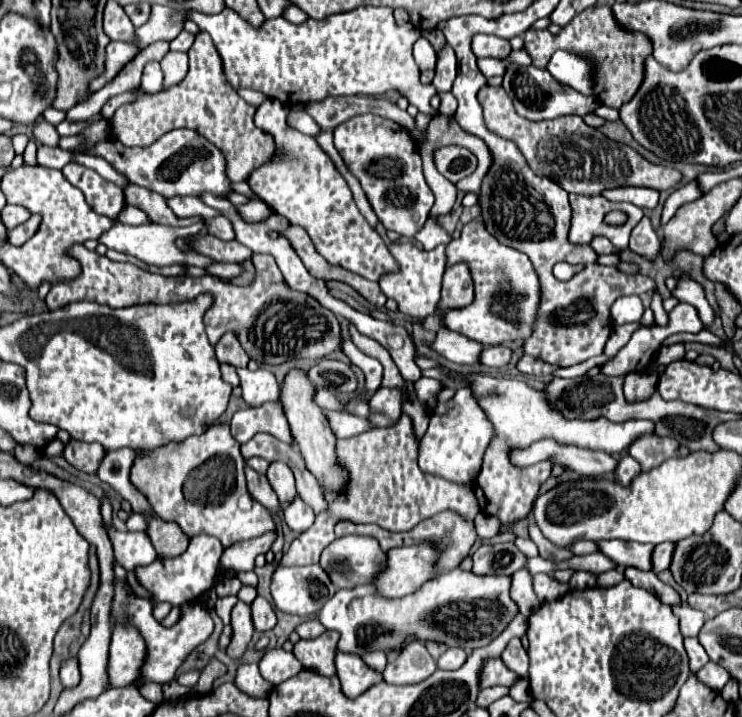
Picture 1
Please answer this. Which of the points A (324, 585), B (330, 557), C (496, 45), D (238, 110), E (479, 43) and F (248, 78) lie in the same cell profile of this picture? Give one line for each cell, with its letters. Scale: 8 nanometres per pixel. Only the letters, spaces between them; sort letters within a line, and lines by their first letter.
A
B
C E
D
F

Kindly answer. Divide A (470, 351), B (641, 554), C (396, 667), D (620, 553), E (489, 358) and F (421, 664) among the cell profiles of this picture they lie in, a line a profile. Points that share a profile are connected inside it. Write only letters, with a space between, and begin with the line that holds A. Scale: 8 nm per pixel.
A
B D
C F
E

